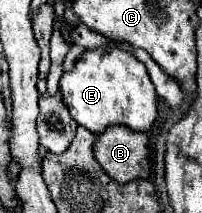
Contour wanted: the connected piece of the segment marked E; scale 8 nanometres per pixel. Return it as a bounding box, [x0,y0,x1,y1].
[60,45,158,133]

